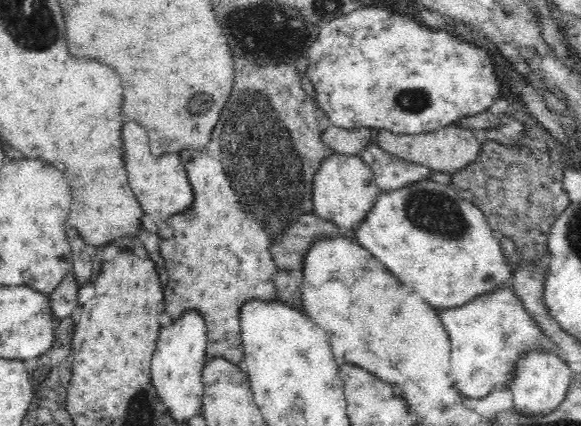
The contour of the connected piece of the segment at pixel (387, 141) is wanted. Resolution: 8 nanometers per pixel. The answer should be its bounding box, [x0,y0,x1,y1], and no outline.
[377,124,481,174]

